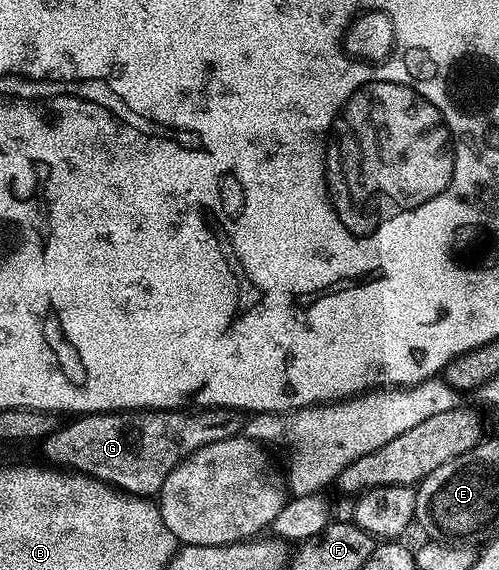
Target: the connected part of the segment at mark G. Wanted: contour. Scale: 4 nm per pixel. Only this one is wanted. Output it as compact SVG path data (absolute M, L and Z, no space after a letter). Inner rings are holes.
M148 409L145 411L123 411L120 413L88 413L75 416L67 425L59 424L40 441L42 453L49 464L66 471L94 477L106 485L131 493L134 497L153 498L164 487L164 479L188 455L208 447L208 443L220 443L220 439L239 436L244 417L237 409Z

